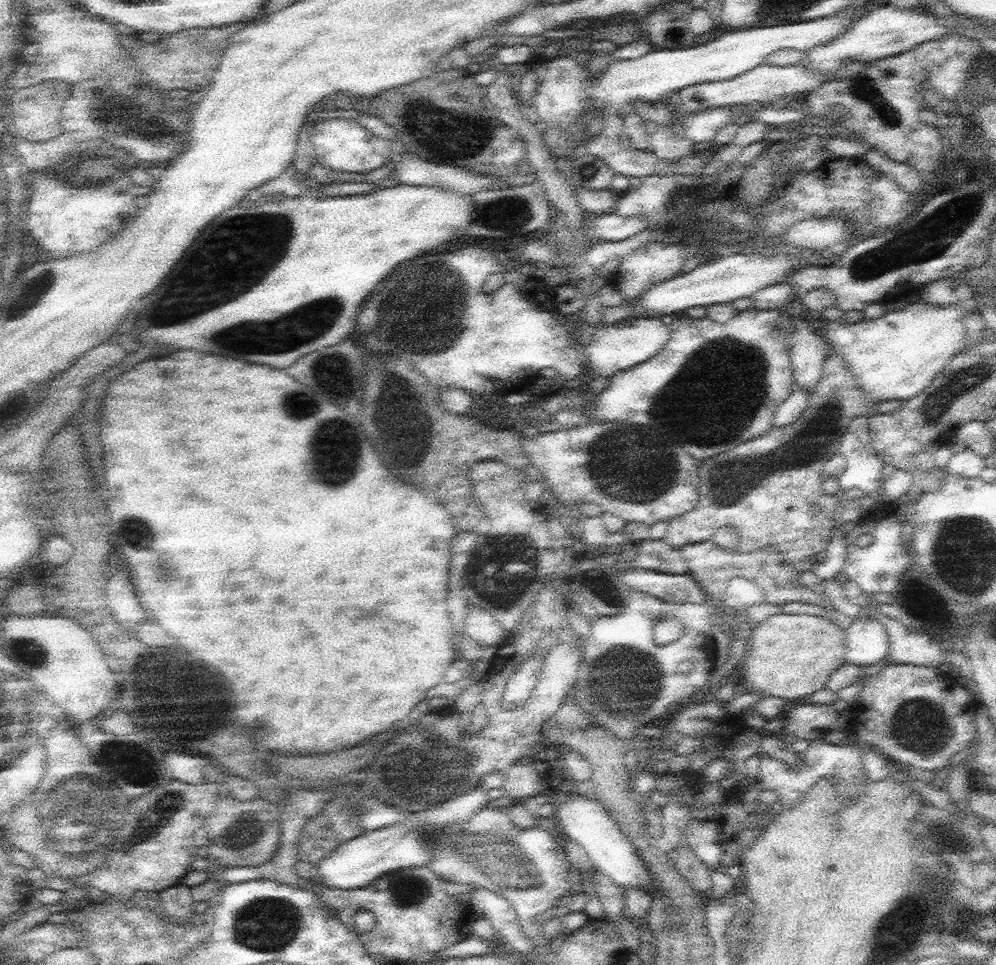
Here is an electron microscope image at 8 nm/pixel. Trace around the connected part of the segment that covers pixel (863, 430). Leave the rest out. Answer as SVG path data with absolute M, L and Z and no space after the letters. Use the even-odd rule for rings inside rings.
M860 415L851 420L842 437L839 451L846 457L846 470L839 476L839 492L857 487L874 498L886 498L883 490L884 459L871 445L869 416Z

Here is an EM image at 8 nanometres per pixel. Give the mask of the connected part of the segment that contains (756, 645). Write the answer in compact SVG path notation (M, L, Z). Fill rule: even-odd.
M774 614L757 625L753 625L749 639L746 660L746 680L752 684L752 690L765 697L784 698L790 705L800 698L826 688L832 674L846 663L846 631L834 624L826 615L814 614Z

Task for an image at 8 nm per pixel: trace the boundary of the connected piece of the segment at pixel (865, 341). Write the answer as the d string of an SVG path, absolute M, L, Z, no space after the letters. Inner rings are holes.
M956 275L952 282L956 299L949 305L928 305L922 300L907 304L904 308L895 310L890 307L887 314L876 319L864 319L861 322L847 323L844 321L824 321L821 328L822 336L826 338L831 351L845 358L845 363L856 375L859 387L864 389L873 399L908 400L922 392L936 375L954 358L954 355L963 350L968 339L968 332L964 328L967 316L979 310L975 301L973 284L966 279L959 280Z

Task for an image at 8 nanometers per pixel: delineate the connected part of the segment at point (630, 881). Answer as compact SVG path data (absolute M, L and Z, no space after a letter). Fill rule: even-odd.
M575 791L570 792L557 804L555 816L559 820L561 831L570 839L577 840L581 847L585 848L587 855L592 859L593 866L596 866L600 872L608 875L625 890L639 886L652 896L651 890L655 890L655 882L649 866L632 841L622 832L612 814L608 813L606 806L598 799L594 796L578 795Z

